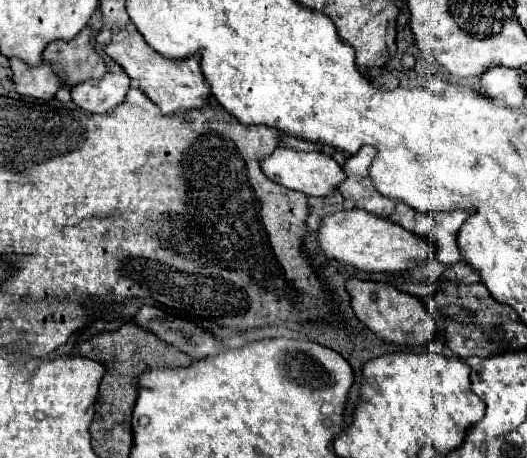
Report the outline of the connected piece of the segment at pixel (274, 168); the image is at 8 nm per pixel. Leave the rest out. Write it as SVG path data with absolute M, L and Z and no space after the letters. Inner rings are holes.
M279 147L279 149L275 149L273 155L269 155L261 161L261 169L273 183L279 183L287 189L301 191L301 193L311 195L311 197L329 197L339 187L339 183L345 181L345 173L337 165L337 161L331 155L319 153L319 151L305 153L305 151Z

